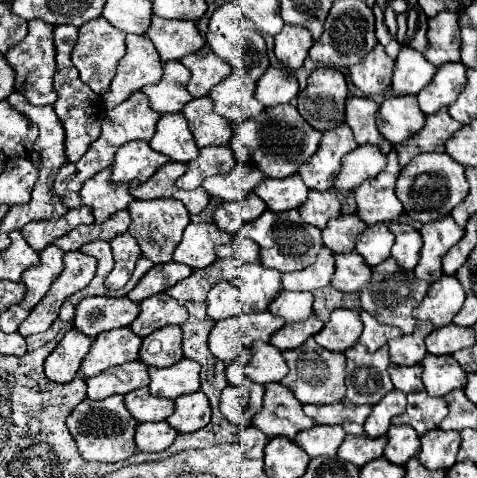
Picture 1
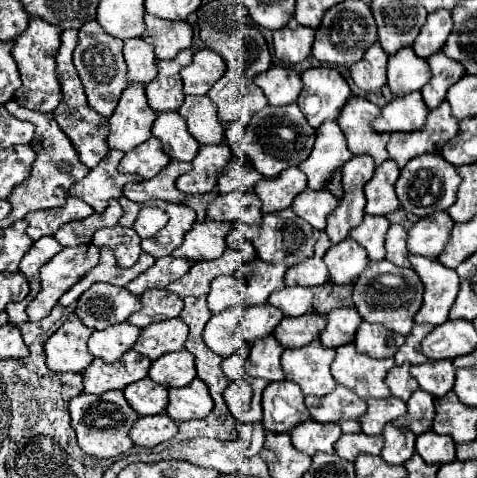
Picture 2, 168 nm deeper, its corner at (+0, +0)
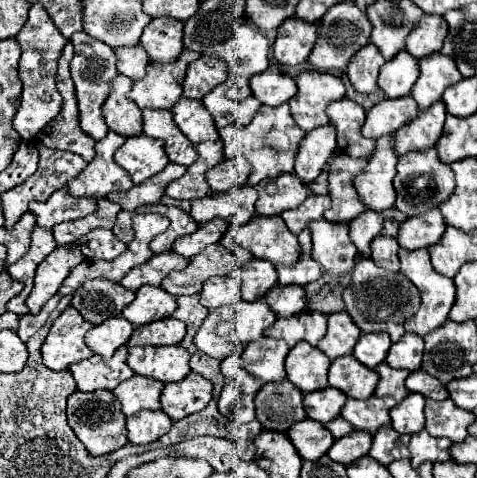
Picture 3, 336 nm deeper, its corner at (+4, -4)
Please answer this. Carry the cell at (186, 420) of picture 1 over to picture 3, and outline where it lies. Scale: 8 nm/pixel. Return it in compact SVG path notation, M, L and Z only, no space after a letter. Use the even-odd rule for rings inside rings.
M189 372L181 382L165 384L165 390L161 394L161 410L167 412L173 422L177 422L193 412L203 410L209 400L211 382L195 372Z

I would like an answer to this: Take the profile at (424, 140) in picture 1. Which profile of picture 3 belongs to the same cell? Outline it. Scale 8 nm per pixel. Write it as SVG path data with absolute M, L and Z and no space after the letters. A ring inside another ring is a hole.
M439 100L437 104L429 106L425 112L419 112L415 120L409 124L403 124L395 134L395 152L397 156L403 156L411 150L427 150L437 144L443 124L445 124L445 104Z

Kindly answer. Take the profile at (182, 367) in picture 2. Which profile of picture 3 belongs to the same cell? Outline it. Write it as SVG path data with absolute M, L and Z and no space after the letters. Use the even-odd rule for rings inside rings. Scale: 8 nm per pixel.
M139 346L129 348L127 364L135 374L157 378L163 384L183 380L189 368L189 352L183 346Z

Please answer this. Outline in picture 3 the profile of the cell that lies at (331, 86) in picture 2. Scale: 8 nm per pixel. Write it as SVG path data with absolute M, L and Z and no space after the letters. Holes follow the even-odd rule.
M305 70L297 78L297 94L289 100L291 116L305 132L323 126L329 122L325 108L327 104L341 100L345 96L345 86L341 78L317 72L317 70Z

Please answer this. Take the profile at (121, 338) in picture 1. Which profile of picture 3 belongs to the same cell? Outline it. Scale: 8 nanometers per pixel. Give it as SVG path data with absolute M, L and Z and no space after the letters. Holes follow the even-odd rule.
M121 316L105 320L101 326L93 326L87 332L87 346L103 356L111 358L119 346L125 346L133 334L133 324Z

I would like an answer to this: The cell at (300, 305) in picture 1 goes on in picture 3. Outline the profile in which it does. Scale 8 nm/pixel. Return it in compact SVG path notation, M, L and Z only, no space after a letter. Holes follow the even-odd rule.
M273 286L267 294L265 294L265 302L269 304L269 308L281 316L281 318L289 318L301 310L305 310L307 298L305 298L305 290L303 288L293 288L293 286Z

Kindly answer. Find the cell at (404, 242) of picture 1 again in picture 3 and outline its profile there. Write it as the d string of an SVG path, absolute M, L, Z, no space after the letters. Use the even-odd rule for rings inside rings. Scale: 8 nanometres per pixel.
M377 236L371 242L371 260L379 268L389 268L391 272L399 272L397 250L399 250L399 244L393 236Z

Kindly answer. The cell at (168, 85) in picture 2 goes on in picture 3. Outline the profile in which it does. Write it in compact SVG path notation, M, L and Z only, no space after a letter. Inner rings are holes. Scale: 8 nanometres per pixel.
M183 50L177 60L169 64L155 64L147 66L147 74L143 80L135 82L129 98L143 110L143 108L165 108L169 110L177 98L181 96L183 80L189 62L197 60L199 54L191 50Z

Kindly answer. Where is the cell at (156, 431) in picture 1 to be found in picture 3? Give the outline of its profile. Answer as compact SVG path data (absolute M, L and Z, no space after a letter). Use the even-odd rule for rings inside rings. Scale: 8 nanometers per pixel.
M141 410L127 418L127 436L131 444L151 444L169 432L171 420L161 410Z

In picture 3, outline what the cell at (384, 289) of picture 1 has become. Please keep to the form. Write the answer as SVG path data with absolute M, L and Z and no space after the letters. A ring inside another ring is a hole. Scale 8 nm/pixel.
M359 260L355 264L343 300L345 300L345 310L363 332L387 332L393 342L397 342L405 334L403 322L411 318L421 304L417 288L405 276L401 276L401 272L389 272L377 268L373 260Z

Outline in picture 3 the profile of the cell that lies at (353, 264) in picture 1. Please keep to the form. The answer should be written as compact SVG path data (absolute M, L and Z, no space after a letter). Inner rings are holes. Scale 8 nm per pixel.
M325 218L307 224L313 238L313 258L323 266L327 274L345 276L357 262L357 248L349 238L349 226L345 222L333 224Z

